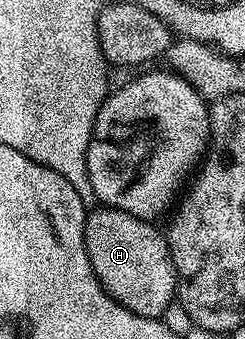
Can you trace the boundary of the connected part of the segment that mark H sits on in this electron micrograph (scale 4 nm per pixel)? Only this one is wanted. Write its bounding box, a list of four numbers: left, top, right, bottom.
[85,205,177,319]

